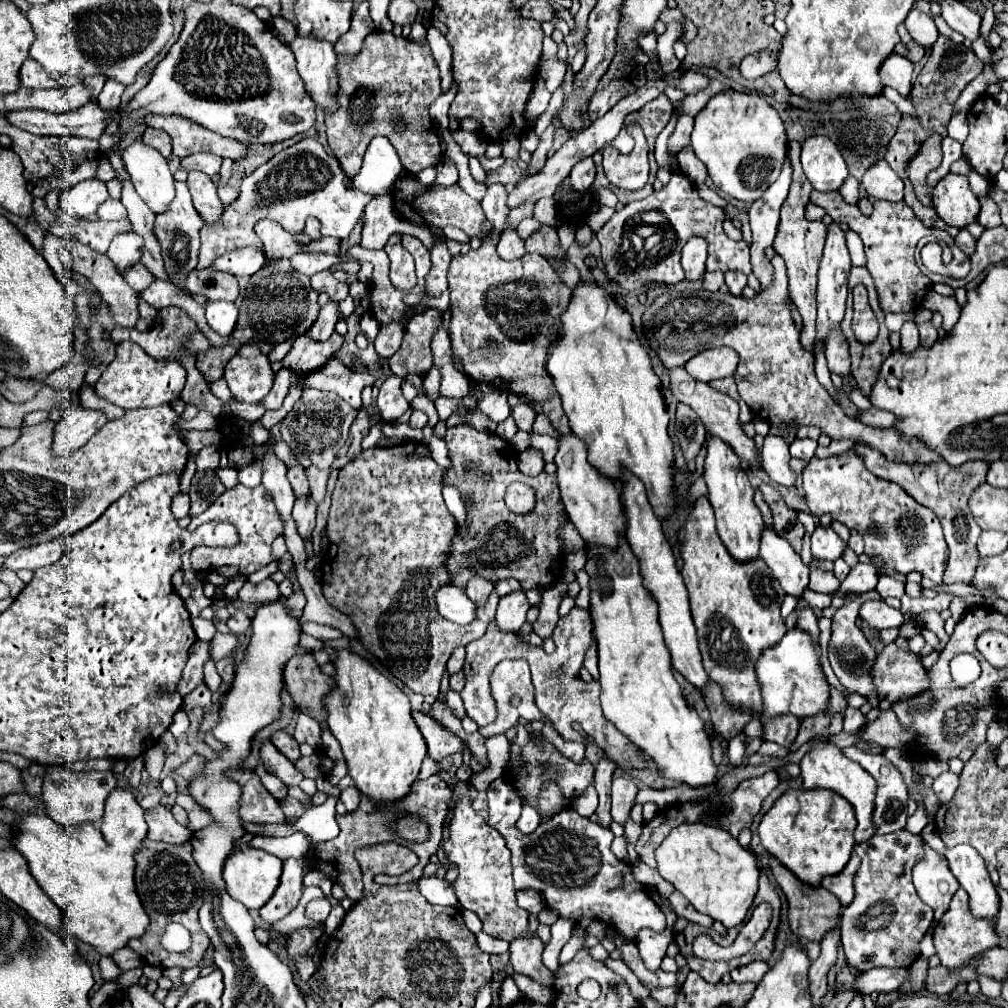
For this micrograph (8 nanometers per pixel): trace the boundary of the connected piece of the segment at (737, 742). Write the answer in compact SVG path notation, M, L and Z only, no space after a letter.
M740 733L739 736L733 737L731 741L729 741L729 761L733 763L733 765L741 765L741 761L743 761L743 756L745 754L746 749L746 736L745 733Z

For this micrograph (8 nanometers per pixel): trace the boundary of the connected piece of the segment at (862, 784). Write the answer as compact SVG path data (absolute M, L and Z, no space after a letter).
M815 735L809 743L813 745L813 749L807 751L805 757L801 759L803 789L825 787L825 789L831 789L831 791L837 791L839 795L843 795L853 805L857 821L859 821L859 837L855 837L855 841L857 843L869 841L875 835L875 827L871 823L873 799L875 799L875 789L877 789L875 779L861 765L857 765L855 761L843 757L843 751L837 745L831 745L831 737L819 737L819 735Z

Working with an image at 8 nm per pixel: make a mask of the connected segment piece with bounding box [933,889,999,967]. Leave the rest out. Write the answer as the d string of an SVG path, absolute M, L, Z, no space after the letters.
M959 889L953 895L947 913L941 917L941 921L937 923L937 927L933 931L933 945L937 949L937 957L941 959L941 965L959 967L959 965L965 965L965 961L969 961L973 955L997 947L999 937L995 935L995 929L993 929L991 921L971 917L969 905L967 905L967 893L963 889Z

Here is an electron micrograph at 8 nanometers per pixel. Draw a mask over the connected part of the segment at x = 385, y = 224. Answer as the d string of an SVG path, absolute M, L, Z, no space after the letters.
M391 195L373 197L369 201L369 205L365 207L363 217L365 217L365 223L363 223L361 245L365 249L381 249L387 243L389 235L393 235L393 233L417 235L421 241L425 241L427 235L433 235L429 227L413 225L405 219L397 219L397 215L393 215Z

